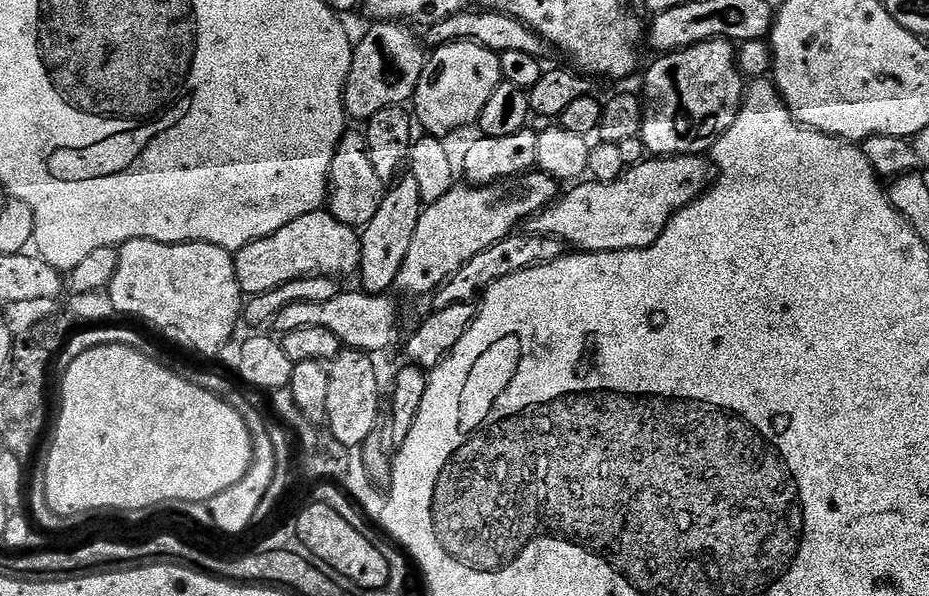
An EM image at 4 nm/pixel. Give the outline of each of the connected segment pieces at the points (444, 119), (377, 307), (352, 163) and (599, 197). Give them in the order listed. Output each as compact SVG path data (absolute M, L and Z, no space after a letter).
M459 40L457 44L444 44L441 48L435 49L424 61L422 78L418 82L414 97L415 119L419 127L420 124L424 127L423 131L427 135L447 137L447 132L456 132L459 128L466 127L467 124L475 125L479 121L486 102L490 102L490 94L494 94L494 90L500 83L502 83L502 77L500 58L497 53L486 50L469 40Z
M363 290L355 291L337 291L336 296L326 302L298 302L286 306L276 316L274 328L283 334L290 330L303 330L305 326L322 326L322 330L330 330L344 348L357 348L359 352L369 354L384 352L396 340L396 327L400 324L396 304L388 294L375 296Z
M352 130L345 131L338 142L338 150L334 154L334 162L328 175L327 211L331 212L338 222L357 230L363 230L370 218L378 214L378 206L382 206L382 198L386 191L385 181L378 178L378 170L374 170L374 162L370 162L368 141Z
M703 155L657 156L631 165L609 184L584 183L569 187L572 189L565 196L563 193L544 211L533 216L531 231L542 236L553 236L555 240L562 240L565 245L585 254L625 252L648 248L683 208L708 191L710 164Z

